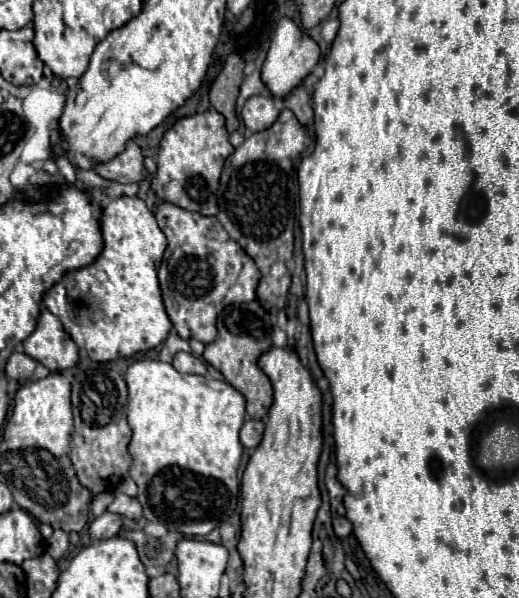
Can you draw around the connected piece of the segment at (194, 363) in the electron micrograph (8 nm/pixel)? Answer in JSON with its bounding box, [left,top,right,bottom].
[172,351,206,375]

